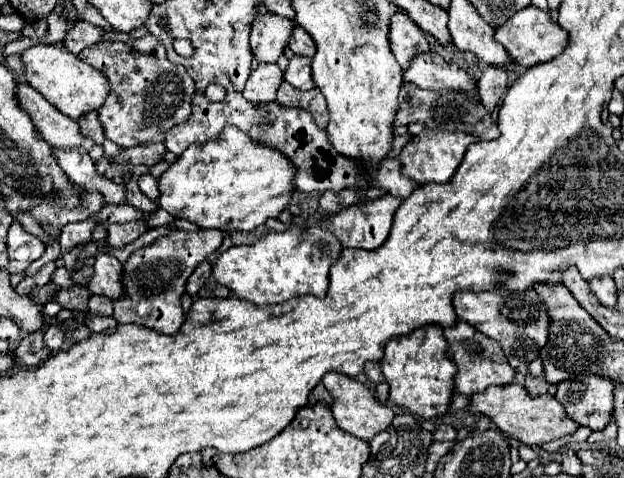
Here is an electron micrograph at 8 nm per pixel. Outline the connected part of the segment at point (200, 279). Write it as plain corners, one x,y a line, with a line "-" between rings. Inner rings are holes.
202,262
202,264
198,264
196,266
196,270
192,272
192,276
188,278
188,282
186,282
186,292
190,294
190,296
196,296
198,294
198,290
208,282
208,278
210,278
210,272
212,272
212,266
210,266
210,262

